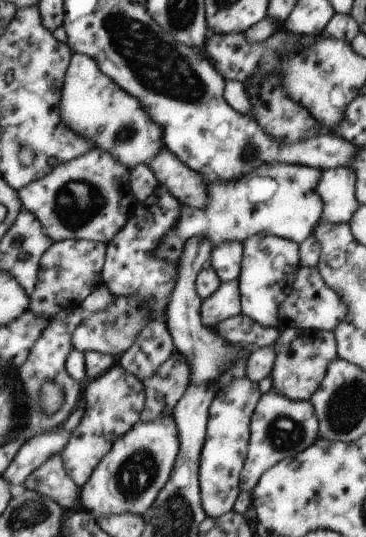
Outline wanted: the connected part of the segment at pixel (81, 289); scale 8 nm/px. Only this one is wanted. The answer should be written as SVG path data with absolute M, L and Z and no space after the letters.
M64 240L64 242L52 244L40 258L36 290L32 294L28 294L28 298L30 298L28 312L32 312L36 318L48 320L48 318L56 316L62 308L80 306L86 300L88 292L92 292L102 282L104 260L106 260L104 242Z

